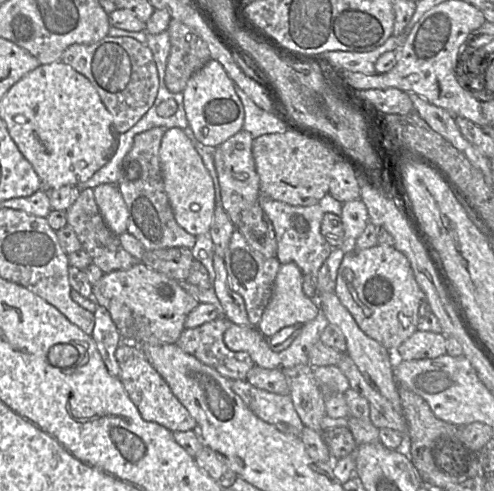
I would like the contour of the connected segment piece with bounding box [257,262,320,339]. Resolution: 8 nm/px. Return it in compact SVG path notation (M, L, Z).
M295 263L281 264L270 301L257 325L267 339L282 328L312 321L320 312L316 299L307 297L303 292L303 276Z

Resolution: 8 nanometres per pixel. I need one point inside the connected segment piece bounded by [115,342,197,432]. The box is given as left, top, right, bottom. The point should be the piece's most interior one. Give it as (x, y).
(149, 392)

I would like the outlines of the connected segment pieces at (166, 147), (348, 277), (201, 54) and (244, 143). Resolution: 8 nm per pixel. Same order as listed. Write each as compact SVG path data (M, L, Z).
M174 127L166 130L161 140L159 158L165 191L176 222L194 236L208 233L216 205L214 182L183 129Z
M376 245L346 253L339 266L335 294L359 328L389 351L412 336L419 320L431 312L406 256L394 246Z
M170 19L167 28L170 52L165 70L165 84L173 93L182 92L189 78L210 59L207 43L190 27Z
M242 129L218 145L214 152L222 206L236 228L240 223L242 212L257 203L260 198L260 182L252 156L252 141L252 135Z

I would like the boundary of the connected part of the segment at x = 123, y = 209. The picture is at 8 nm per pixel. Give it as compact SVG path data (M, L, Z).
M101 184L94 188L94 198L108 228L117 236L128 228L129 212L117 184Z

